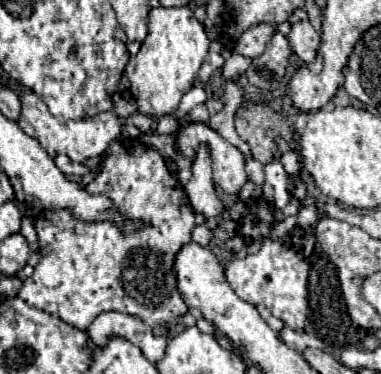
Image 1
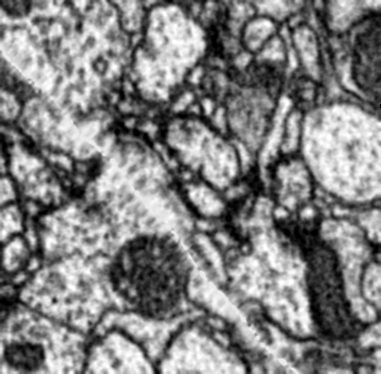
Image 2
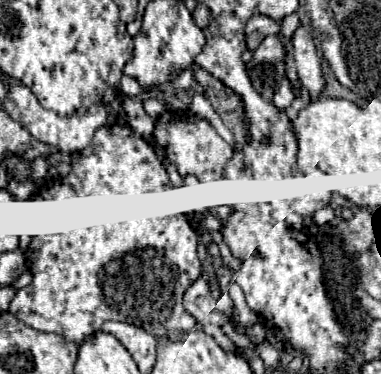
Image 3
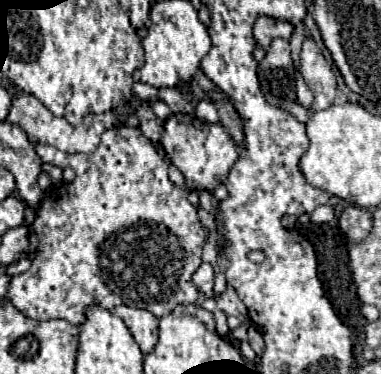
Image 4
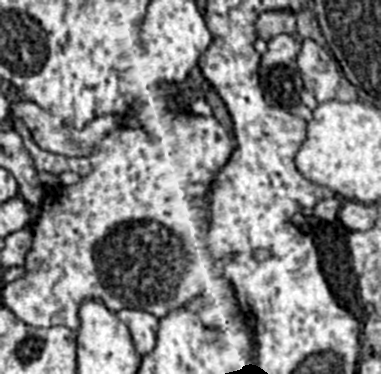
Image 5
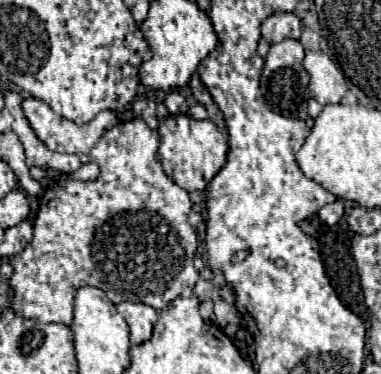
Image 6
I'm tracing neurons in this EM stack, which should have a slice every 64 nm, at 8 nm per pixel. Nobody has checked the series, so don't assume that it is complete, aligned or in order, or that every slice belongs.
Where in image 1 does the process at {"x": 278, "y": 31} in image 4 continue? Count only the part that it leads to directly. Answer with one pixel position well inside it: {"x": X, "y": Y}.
{"x": 252, "y": 43}

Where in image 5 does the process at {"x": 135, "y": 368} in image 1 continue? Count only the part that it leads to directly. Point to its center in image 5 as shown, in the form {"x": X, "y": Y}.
{"x": 107, "y": 360}

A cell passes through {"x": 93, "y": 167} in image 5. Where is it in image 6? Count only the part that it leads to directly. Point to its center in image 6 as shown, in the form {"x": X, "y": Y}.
{"x": 128, "y": 232}

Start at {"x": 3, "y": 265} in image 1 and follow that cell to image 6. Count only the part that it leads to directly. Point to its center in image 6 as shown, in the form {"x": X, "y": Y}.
{"x": 17, "y": 239}

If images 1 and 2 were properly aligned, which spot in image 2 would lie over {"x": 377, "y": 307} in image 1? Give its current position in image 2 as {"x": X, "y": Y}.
{"x": 374, "y": 304}

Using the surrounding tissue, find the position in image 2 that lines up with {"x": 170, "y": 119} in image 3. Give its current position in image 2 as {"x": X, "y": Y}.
{"x": 175, "y": 121}

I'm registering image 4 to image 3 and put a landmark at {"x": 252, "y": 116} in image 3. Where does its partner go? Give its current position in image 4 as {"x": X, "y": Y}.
{"x": 260, "y": 123}

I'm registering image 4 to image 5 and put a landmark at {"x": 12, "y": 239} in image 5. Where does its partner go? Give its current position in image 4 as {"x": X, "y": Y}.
{"x": 11, "y": 235}

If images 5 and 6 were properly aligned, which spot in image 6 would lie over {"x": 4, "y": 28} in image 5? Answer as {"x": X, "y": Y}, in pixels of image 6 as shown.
{"x": 3, "y": 24}

